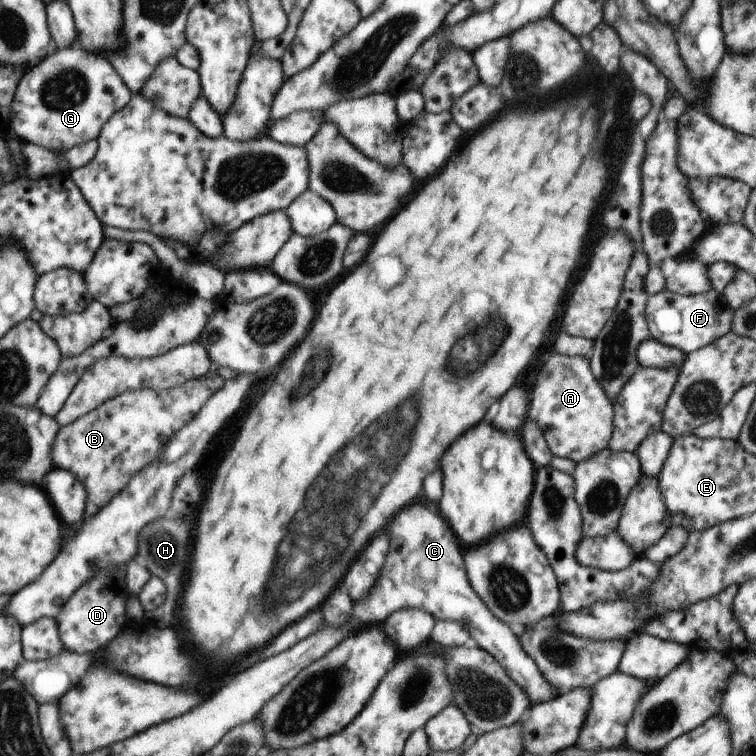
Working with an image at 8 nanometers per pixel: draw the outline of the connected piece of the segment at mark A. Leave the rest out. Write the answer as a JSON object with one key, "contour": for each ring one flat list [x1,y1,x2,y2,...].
{"contour":[[560,353,552,354,548,358,548,362,542,366,538,382,532,390,532,400,528,404,527,418,538,424,538,428,542,430,553,456,568,458,576,464,591,459,594,454,602,452,610,442,614,430,614,422,612,422,614,418,613,402,606,398,604,388,596,382,588,359,569,357]]}

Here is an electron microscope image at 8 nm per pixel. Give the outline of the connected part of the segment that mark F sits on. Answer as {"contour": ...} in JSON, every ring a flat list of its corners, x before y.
{"contour":[[664,289,649,295,645,316,654,340,678,348,686,355,724,336,731,330,734,322,733,310,725,301,723,292,716,292,714,289,695,295,683,295]]}

